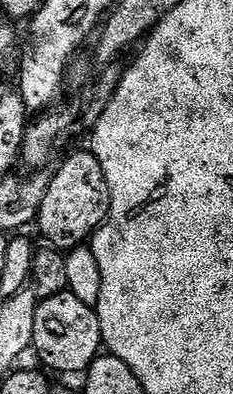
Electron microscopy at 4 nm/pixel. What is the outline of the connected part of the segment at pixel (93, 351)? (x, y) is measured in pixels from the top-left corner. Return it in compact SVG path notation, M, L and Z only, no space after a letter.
M68 291L38 300L32 352L37 353L38 359L46 365L46 370L84 374L102 349L101 328L94 306L75 299L75 295Z

